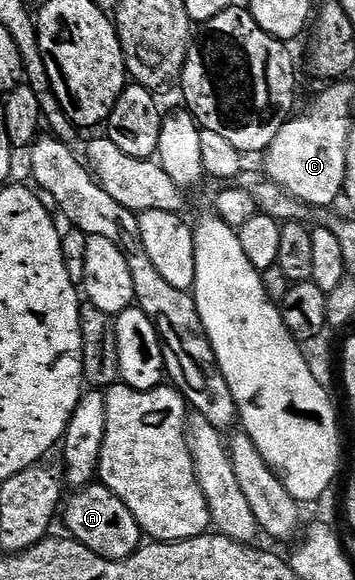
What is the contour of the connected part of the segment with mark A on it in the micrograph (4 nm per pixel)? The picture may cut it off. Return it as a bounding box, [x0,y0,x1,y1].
[62,483,142,561]

